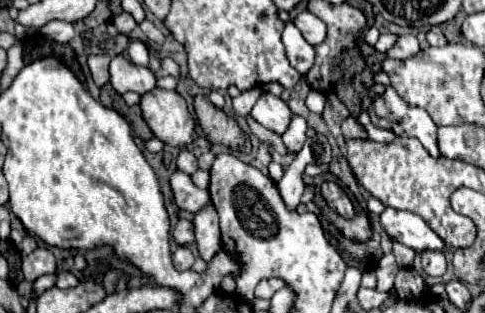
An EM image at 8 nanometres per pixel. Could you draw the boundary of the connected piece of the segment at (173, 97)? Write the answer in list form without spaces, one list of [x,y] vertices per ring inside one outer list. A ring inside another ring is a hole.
[[[155,88],[141,96],[139,106],[147,126],[163,144],[187,146],[197,138],[195,120],[191,118],[183,96],[175,90]]]

